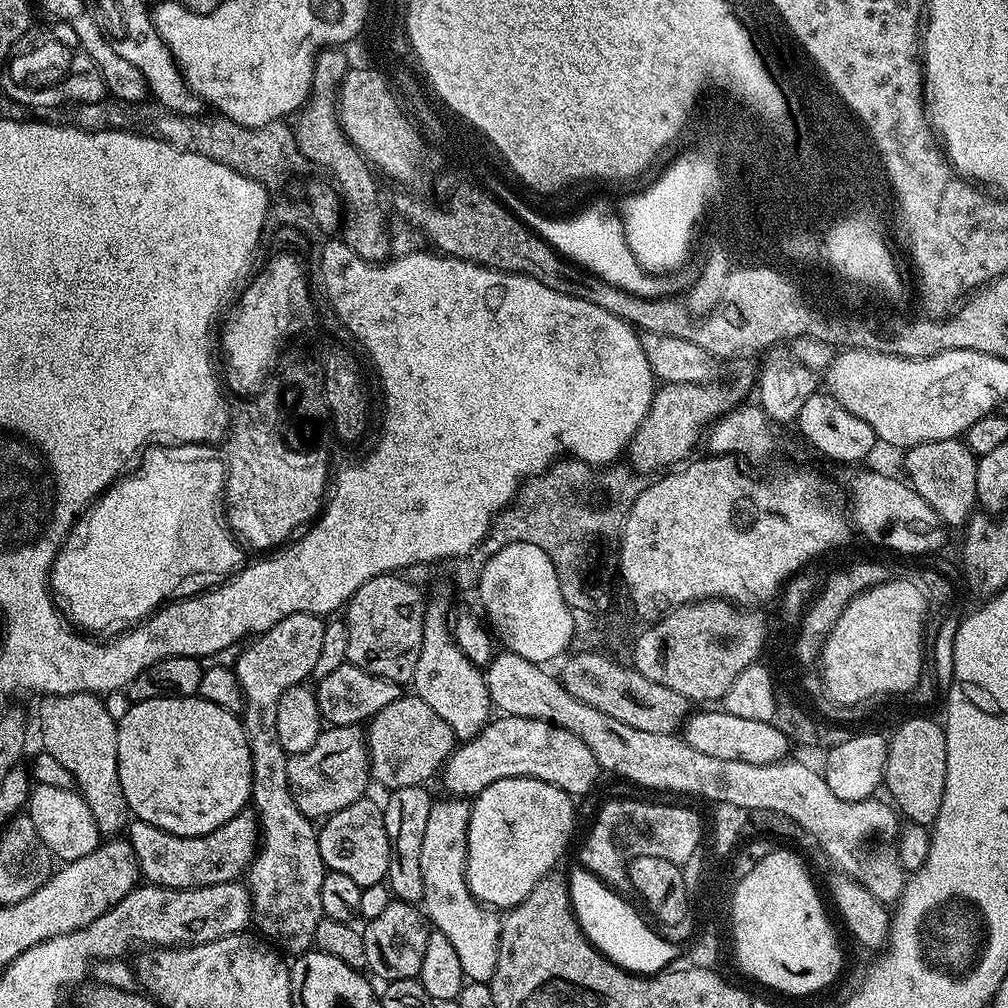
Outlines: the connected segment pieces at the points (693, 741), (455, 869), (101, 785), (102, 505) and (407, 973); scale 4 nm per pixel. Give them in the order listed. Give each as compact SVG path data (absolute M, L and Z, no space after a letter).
M723 710L717 712L693 711L682 725L682 738L694 750L714 758L726 758L751 764L773 764L789 755L790 741L772 722L754 722L751 718L737 718Z
M437 799L433 803L422 839L421 866L425 882L422 908L431 927L450 938L462 961L465 977L472 982L488 982L498 962L502 920L489 905L480 903L468 888L464 871L468 865L468 819L472 813L469 801L444 799L448 800Z
M92 690L45 696L39 702L38 722L43 751L72 772L101 835L106 838L119 835L127 827L130 813L118 778L118 722L106 710L103 699Z
M149 447L143 453L142 459L131 471L121 476L115 484L109 486L103 496L97 496L95 501L89 504L83 516L68 531L64 545L58 550L56 561L52 563L50 573L52 599L56 607L60 609L64 619L75 625L81 633L91 634L96 638L115 638L120 633L129 631L135 628L137 624L147 620L157 608L169 602L195 596L201 592L208 591L210 588L217 588L219 584L233 583L235 580L245 577L247 573L252 572L260 565L270 563L269 560L262 556L262 546L253 544L252 540L244 535L244 532L236 528L236 524L233 524L232 520L232 510L226 510L228 508L228 474L226 474L224 463L196 464L195 458L183 456L179 452L179 450L181 451L179 447L168 447L172 448Z
M393 899L392 904L386 906L382 914L378 914L378 918L369 920L363 925L367 971L373 977L381 976L381 981L384 982L419 977L429 931L429 921L415 903Z

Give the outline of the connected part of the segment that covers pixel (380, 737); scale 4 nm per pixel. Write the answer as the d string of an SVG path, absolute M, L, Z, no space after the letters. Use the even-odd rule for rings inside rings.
M401 694L390 706L378 710L378 714L367 721L366 739L368 742L368 771L371 779L376 780L385 790L393 790L400 787L418 787L427 785L432 775L439 773L448 757L456 751L458 741L454 730L442 720L426 704L422 698L415 694Z

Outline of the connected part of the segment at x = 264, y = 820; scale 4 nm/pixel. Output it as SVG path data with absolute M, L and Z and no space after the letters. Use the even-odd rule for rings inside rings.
M309 612L284 616L282 622L270 626L270 630L259 633L244 646L249 648L242 649L234 663L236 677L244 691L242 719L252 755L250 804L260 826L260 843L246 873L246 887L252 896L252 924L261 937L291 954L303 954L313 947L315 931L325 917L322 878L326 869L322 850L318 850L317 825L298 810L292 797L288 781L289 754L282 750L282 742L278 742L278 702L286 690L304 684L311 677L314 662L318 662L318 653L322 650L324 626L321 617Z

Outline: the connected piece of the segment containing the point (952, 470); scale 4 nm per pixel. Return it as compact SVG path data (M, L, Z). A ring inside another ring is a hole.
M960 438L916 444L907 449L903 456L904 468L908 471L907 483L911 484L912 489L940 515L949 529L963 529L978 508L976 502L978 457Z

